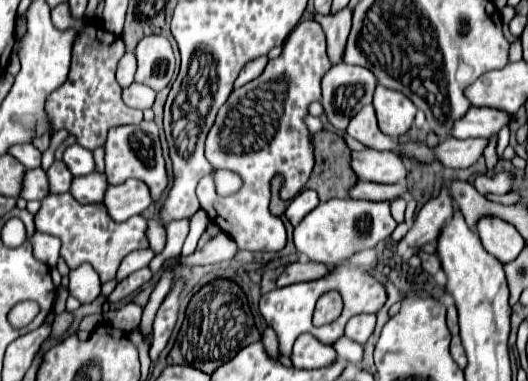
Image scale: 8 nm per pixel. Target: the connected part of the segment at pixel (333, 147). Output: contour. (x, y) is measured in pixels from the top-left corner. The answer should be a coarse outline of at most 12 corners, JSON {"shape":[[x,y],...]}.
{"shape":[[333,131],[313,135],[307,189],[321,201],[349,197],[359,181],[351,149]]}

